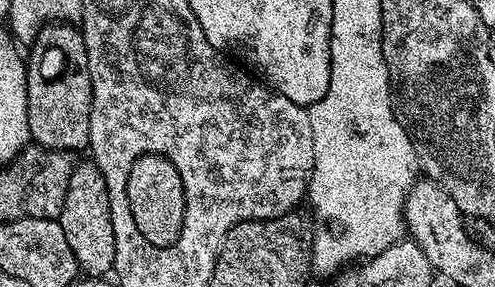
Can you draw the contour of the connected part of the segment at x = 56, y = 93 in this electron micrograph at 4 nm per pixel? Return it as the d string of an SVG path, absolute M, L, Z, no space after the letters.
M70 21L47 23L34 38L29 51L26 84L31 140L48 149L81 152L81 147L83 150L90 142L92 113L92 77L81 30Z

